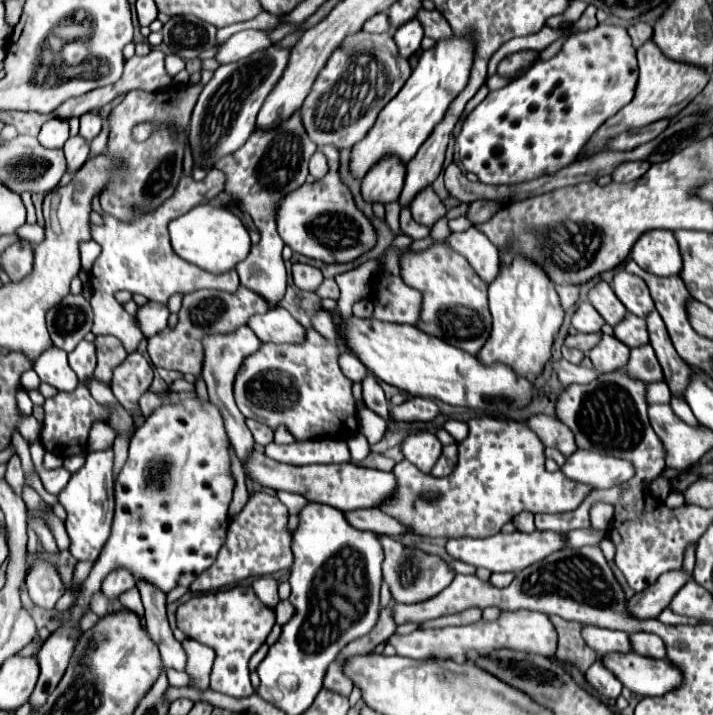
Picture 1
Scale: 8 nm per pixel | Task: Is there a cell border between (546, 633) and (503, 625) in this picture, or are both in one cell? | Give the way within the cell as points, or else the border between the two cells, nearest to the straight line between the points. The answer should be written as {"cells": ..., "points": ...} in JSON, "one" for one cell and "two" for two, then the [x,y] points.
{"cells":"one","points":[[525,632]]}

